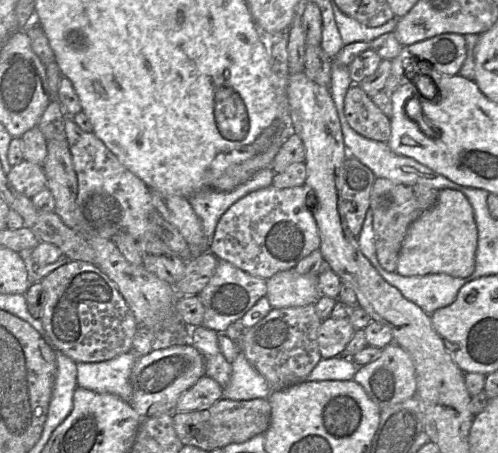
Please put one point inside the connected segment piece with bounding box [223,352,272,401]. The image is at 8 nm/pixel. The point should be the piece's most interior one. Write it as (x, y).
(246, 383)

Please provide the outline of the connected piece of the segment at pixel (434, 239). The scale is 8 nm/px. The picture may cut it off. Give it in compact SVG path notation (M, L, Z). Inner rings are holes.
M442 189L436 203L409 226L396 272L402 276L445 273L467 277L475 267L477 243L478 230L469 200L459 190Z

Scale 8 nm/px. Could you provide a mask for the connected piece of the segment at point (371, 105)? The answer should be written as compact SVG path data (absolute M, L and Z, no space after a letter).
M352 84L344 99L345 117L360 135L387 142L391 136L390 118L372 101L362 88Z

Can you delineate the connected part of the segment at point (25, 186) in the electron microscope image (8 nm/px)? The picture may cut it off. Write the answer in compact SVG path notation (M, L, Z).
M27 160L13 166L7 177L17 192L30 199L47 187L43 166Z

